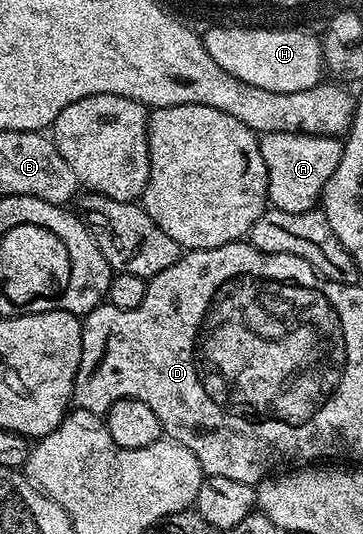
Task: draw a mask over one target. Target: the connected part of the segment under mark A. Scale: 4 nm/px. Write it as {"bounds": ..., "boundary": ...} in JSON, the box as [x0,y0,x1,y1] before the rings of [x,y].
{"bounds":[259,133,343,213],"boundary":[[[264,133],[259,137],[259,150],[261,159],[265,159],[270,208],[304,213],[320,204],[325,183],[329,183],[337,163],[341,163],[343,141],[312,133]]]}

